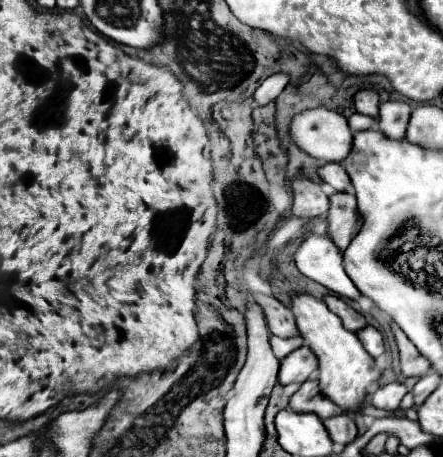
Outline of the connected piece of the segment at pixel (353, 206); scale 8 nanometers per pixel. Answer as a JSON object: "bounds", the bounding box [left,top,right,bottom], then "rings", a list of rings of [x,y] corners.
{"bounds":[327,192,357,252],"rings":[[[337,192],[329,198],[327,210],[327,224],[329,224],[329,238],[335,246],[343,252],[349,242],[355,238],[357,232],[357,200],[349,192]]]}

